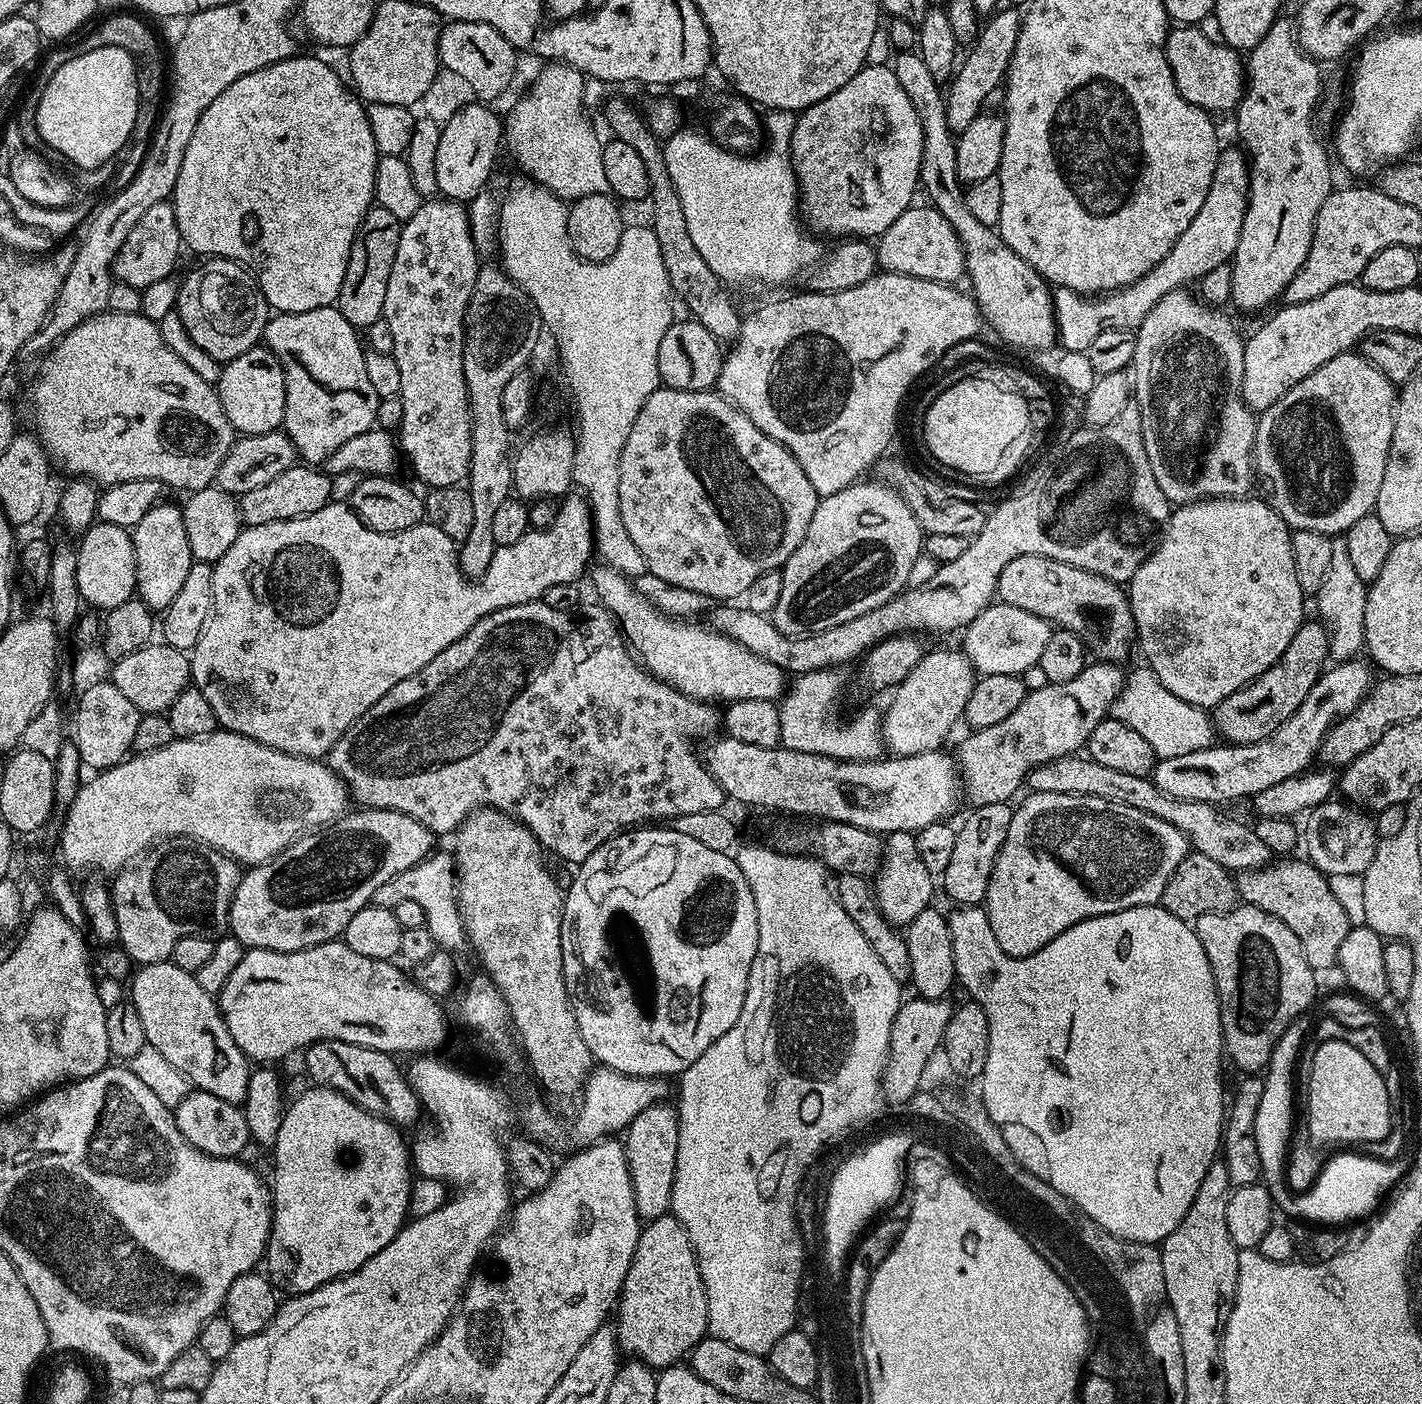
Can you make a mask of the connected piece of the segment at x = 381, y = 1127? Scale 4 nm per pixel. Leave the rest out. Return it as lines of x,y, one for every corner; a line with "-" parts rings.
310,1086
302,1095
295,1097
285,1107
282,1127
278,1129
276,1147
271,1149
270,1152
273,1160
272,1180
270,1179
272,1234
268,1237
268,1250
266,1253
266,1265
268,1264
266,1275
281,1293
288,1296
306,1294
310,1290
318,1290
318,1286
322,1286
326,1282
349,1276
350,1273
358,1270
370,1258
374,1258
374,1254
378,1254
378,1250
382,1250
382,1246
389,1244
400,1233
401,1228
405,1227
406,1221
409,1219
408,1203
412,1193
414,1165
409,1141
407,1139
404,1141
403,1134
405,1133
388,1119
368,1112
348,1096
345,1096
343,1092
338,1092
329,1087

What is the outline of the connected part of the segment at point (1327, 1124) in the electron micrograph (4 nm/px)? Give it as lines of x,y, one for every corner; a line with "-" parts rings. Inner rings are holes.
1337,1040
1322,1042
1314,1054
1306,1089
1308,1089
1309,1136
1307,1139
1313,1145
1348,1144
1344,1146
1359,1146
1364,1142
1378,1142
1391,1134
1394,1125
1394,1119
1392,1119
1394,1102
1388,1097
1388,1084
1382,1078
1382,1074
1378,1074
1378,1070
1374,1070
1372,1063
1361,1052
1354,1050
1354,1046

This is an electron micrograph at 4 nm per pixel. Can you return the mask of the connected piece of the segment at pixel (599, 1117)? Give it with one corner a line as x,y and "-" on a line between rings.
593,1067
584,1082
580,1109
572,1124
572,1136
577,1140
577,1145
587,1146
613,1134
623,1133
634,1118
642,1114
642,1110
669,1099
668,1084
667,1079
659,1076
627,1076
613,1068

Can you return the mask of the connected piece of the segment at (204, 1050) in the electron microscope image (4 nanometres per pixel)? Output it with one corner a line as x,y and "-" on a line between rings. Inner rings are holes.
163,960
137,967
131,980
130,1002
138,1010
138,1018
142,1018
147,1044
154,1046
154,1050
174,1066
174,1070
181,1072
189,1085
231,1104
243,1105
250,1061
238,1042
230,1038
219,1003
198,986
195,975
178,970
178,966

